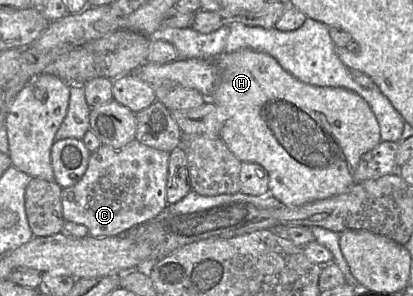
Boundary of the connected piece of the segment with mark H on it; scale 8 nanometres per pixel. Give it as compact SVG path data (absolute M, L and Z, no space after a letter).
M242 49L222 53L215 58L217 58L219 69L219 81L214 93L210 97L210 101L216 106L218 111L220 138L239 161L258 163L264 167L269 176L268 188L270 195L275 197L283 206L298 207L345 193L355 184L353 173L361 157L381 142L379 124L365 99L346 88L320 87L301 82L286 72L276 59L263 52Z

